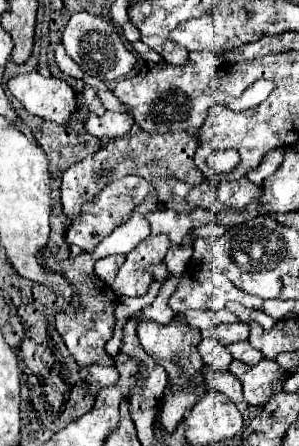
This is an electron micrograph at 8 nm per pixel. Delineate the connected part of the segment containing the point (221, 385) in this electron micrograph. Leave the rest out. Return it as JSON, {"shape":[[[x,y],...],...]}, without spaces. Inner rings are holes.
{"shape":[[[204,366],[204,376],[206,376],[206,386],[208,390],[218,390],[222,394],[226,394],[240,412],[244,412],[248,408],[244,396],[242,396],[242,384],[240,380],[230,374],[230,372],[220,372],[220,370],[214,370],[214,368],[206,368]]]}

